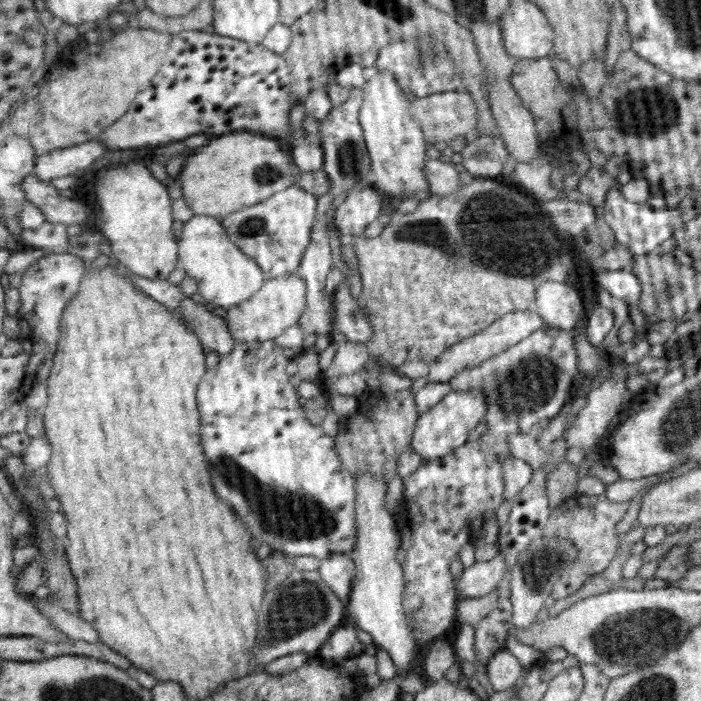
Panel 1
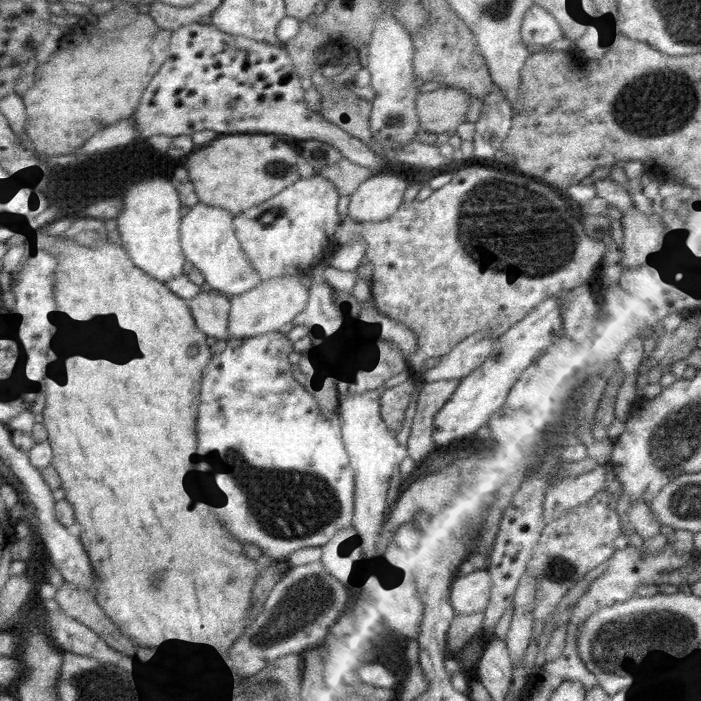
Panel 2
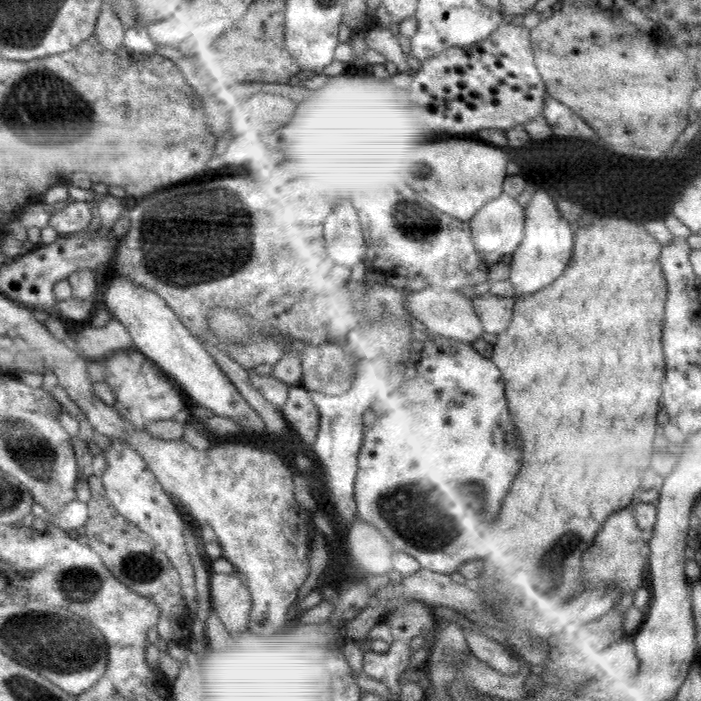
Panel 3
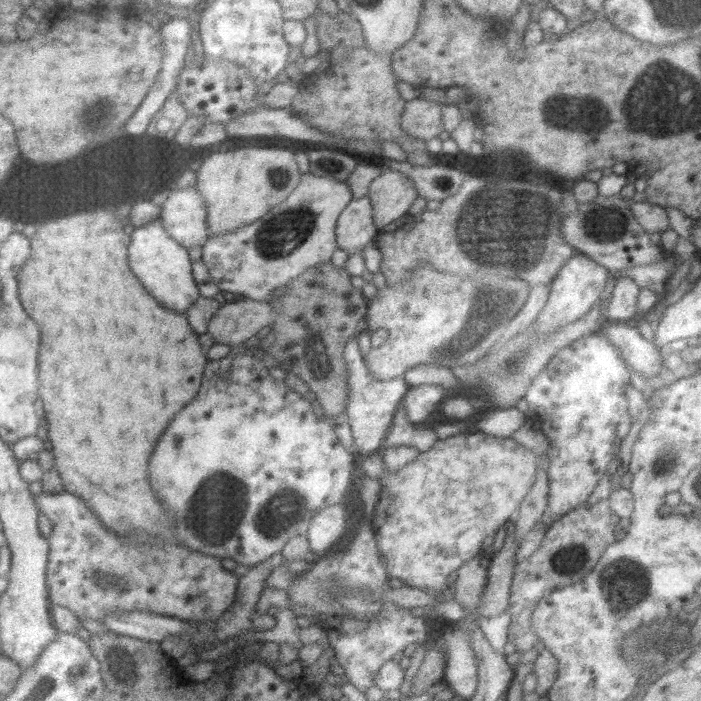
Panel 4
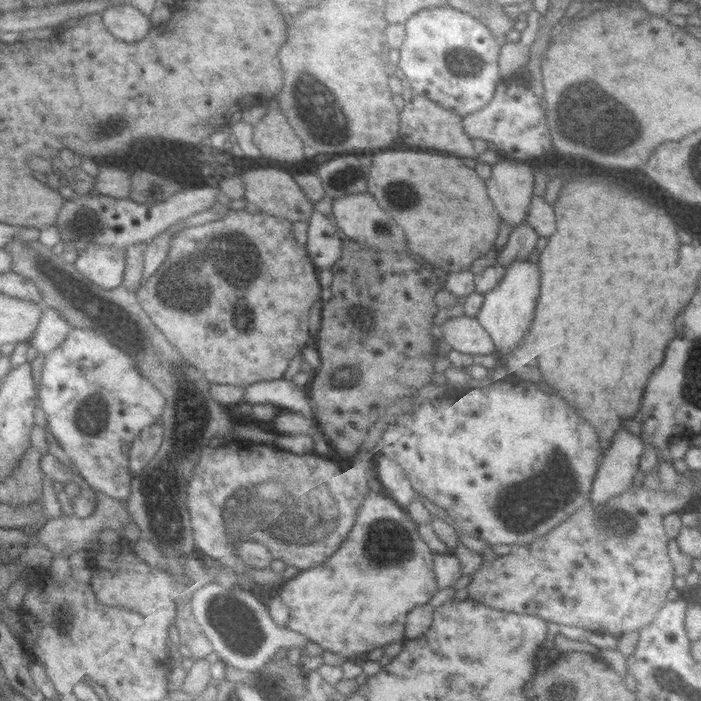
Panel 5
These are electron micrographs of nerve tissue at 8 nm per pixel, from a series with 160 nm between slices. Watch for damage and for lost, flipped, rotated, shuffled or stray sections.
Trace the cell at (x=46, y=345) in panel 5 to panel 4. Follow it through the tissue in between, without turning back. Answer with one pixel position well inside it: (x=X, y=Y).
(x=624, y=305)

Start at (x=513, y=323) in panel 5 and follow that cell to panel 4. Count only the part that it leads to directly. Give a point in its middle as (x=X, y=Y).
(x=163, y=267)

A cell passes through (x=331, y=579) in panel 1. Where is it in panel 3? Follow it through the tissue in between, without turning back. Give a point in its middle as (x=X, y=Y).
(x=368, y=550)

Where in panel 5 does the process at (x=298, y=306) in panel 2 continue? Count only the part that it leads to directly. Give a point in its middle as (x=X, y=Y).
(x=465, y=335)

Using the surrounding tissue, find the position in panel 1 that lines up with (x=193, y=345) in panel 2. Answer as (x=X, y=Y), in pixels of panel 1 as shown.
(x=188, y=351)

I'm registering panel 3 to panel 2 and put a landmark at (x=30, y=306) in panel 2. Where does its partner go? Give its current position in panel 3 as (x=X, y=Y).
(x=672, y=307)

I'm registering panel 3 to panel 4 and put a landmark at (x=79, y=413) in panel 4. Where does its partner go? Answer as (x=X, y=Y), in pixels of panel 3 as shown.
(x=618, y=408)

